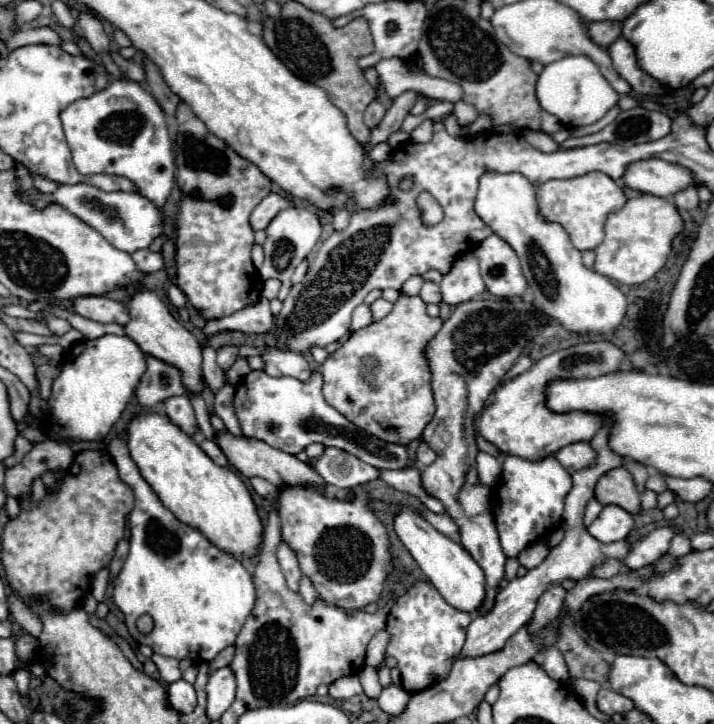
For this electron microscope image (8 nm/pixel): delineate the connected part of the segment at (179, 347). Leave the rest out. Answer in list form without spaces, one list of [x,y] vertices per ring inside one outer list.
[[[152,291],[136,293],[132,297],[128,309],[130,309],[130,321],[124,325],[126,335],[132,337],[144,353],[148,353],[168,365],[174,365],[182,373],[182,381],[186,381],[186,389],[194,389],[194,393],[200,395],[204,389],[202,347],[198,345],[196,337],[170,315],[168,307]]]

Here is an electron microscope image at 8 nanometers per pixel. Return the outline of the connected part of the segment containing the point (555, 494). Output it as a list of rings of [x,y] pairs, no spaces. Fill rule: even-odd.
[[[550,455],[542,461],[504,457],[502,481],[494,497],[494,519],[506,557],[518,557],[522,549],[556,531],[562,523],[564,499],[572,489],[570,473]]]

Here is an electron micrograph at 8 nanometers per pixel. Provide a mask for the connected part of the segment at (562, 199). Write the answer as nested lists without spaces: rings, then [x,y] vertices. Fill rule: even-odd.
[[[600,171],[586,173],[582,177],[572,177],[572,179],[546,181],[538,187],[536,195],[538,195],[540,213],[548,221],[560,223],[568,231],[574,247],[580,251],[596,249],[602,243],[604,223],[608,213],[622,209],[622,205],[626,203],[626,195],[622,187],[614,179],[610,179],[606,173],[600,173]]]

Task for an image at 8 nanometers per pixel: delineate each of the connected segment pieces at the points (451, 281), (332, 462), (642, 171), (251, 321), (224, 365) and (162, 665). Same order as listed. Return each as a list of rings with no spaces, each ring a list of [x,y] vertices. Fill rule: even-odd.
[[[466,253],[464,257],[454,261],[452,269],[444,275],[440,283],[440,291],[442,291],[442,303],[446,305],[458,305],[462,301],[470,301],[486,291],[474,253]]]
[[[336,447],[324,449],[320,459],[314,461],[314,469],[322,475],[324,481],[348,489],[370,483],[380,477],[380,469],[374,469],[372,465],[366,465],[358,457]]]
[[[652,157],[632,163],[624,175],[624,183],[640,193],[670,197],[682,189],[692,187],[694,173],[682,165]]]
[[[260,299],[256,305],[244,307],[242,311],[230,315],[230,317],[208,321],[204,333],[208,337],[218,331],[224,331],[224,329],[246,331],[246,333],[268,333],[272,329],[272,325],[274,325],[274,315],[270,311],[270,305],[266,299]]]
[[[222,347],[222,349],[218,349],[216,361],[219,367],[223,371],[226,371],[226,369],[229,369],[233,365],[237,356],[238,349],[236,347]]]
[[[152,655],[152,661],[156,663],[156,667],[158,667],[160,677],[162,677],[164,683],[174,683],[174,681],[178,681],[178,679],[182,677],[176,659],[172,659],[172,657],[162,657],[162,655]]]

